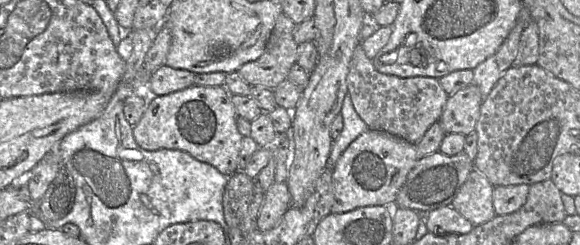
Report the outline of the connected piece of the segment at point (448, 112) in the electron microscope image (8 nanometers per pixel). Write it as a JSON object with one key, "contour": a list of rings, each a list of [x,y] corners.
{"contour":[[[473,83],[450,95],[438,121],[444,132],[464,136],[474,132],[483,100],[479,88]]]}

